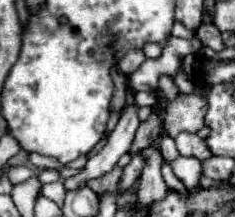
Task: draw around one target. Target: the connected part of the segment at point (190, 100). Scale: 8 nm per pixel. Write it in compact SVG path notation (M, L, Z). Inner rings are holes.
M180 95L176 101L168 103L164 129L170 137L176 137L180 131L196 133L204 125L206 99L196 95Z

